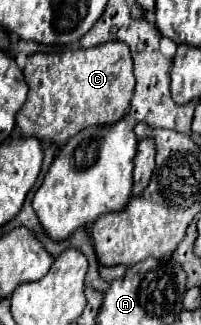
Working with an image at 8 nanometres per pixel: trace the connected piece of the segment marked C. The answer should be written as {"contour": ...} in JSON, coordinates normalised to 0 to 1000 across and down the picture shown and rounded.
{"contour":[[[517,129],[468,148],[299,166],[159,166],[119,209],[119,240],[149,283],[80,357],[80,382],[129,418],[249,431],[289,449],[438,388],[617,363],[667,277],[657,172],[617,129]]]}

